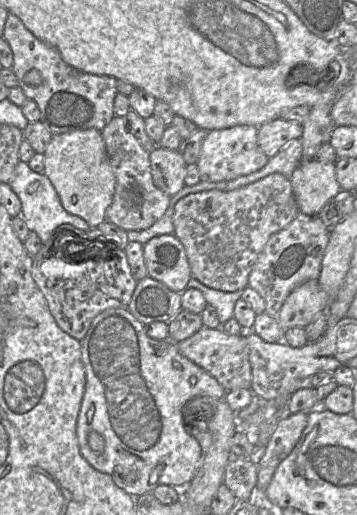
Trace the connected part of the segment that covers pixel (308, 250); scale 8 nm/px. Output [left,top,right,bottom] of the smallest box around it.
[248,212,329,317]

